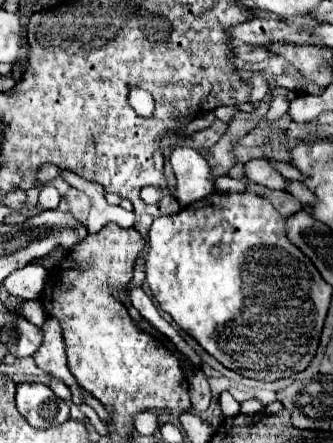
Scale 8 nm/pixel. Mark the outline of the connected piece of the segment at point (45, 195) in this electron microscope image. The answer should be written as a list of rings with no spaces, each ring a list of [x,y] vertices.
[[[44,186],[42,192],[40,192],[40,198],[38,198],[38,208],[34,214],[42,212],[42,210],[54,210],[60,202],[60,194],[54,186]]]

